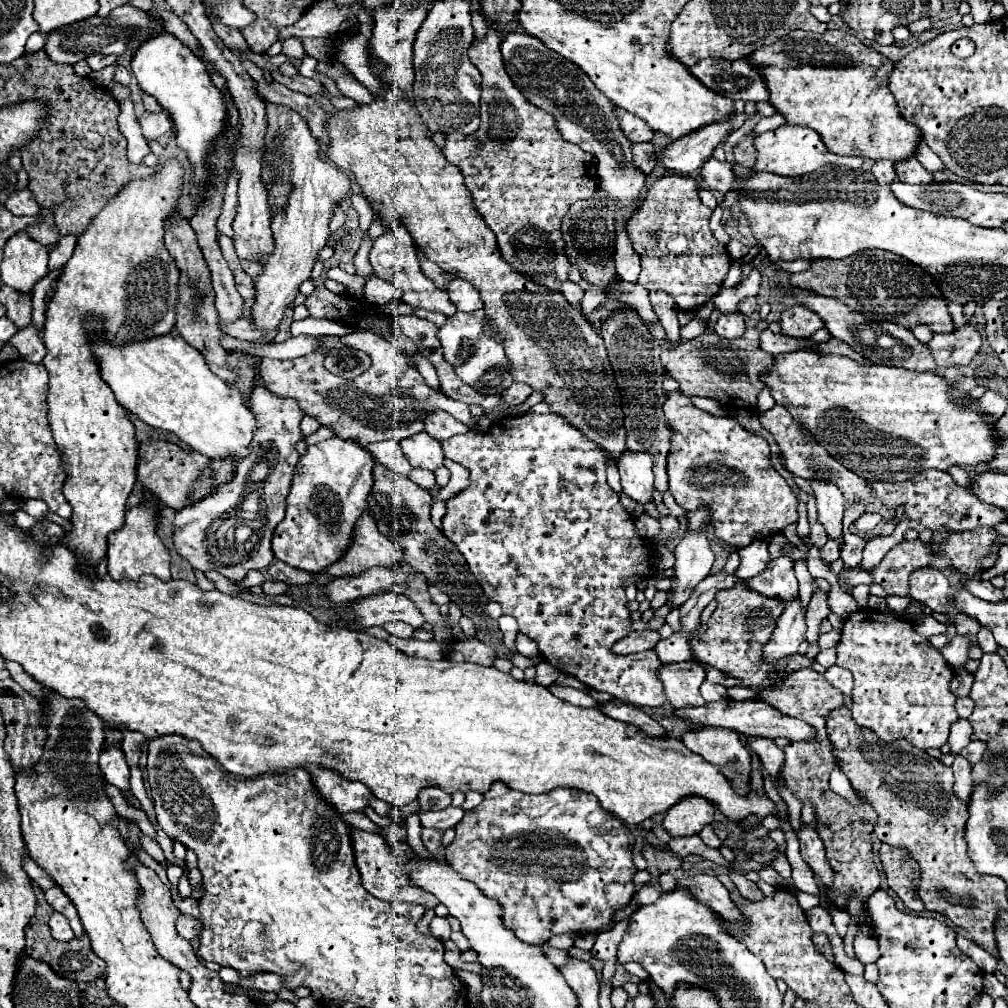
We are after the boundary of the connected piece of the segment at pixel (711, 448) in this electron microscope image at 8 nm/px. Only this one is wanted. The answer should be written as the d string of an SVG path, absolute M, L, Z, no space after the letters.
M668 392L666 398L668 398L668 400L664 402L664 416L666 416L666 422L668 422L670 430L672 430L672 448L670 448L670 454L668 454L668 476L670 476L670 492L672 492L672 496L674 496L674 500L676 500L678 506L682 506L684 510L690 512L690 510L696 510L696 508L702 506L702 504L708 504L708 508L710 508L710 512L712 512L712 526L716 528L716 536L722 538L724 542L728 542L730 546L738 546L738 548L748 546L748 544L756 538L756 534L760 534L760 532L764 532L764 534L774 534L774 532L780 532L782 528L786 528L788 524L792 524L792 522L798 520L798 510L796 510L798 498L796 498L796 494L792 492L792 488L788 486L786 478L782 478L782 476L774 470L772 460L770 460L770 446L768 446L768 442L766 442L764 438L746 432L734 418L718 418L718 416L712 416L712 414L708 414L708 412L702 412L702 410L694 408L692 402L690 402L682 392Z

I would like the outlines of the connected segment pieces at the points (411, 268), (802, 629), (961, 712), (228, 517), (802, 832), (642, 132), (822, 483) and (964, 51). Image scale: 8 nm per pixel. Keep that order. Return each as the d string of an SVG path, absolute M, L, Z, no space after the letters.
M400 224L400 226L388 226L380 238L376 238L372 252L370 252L370 264L374 268L374 274L378 278L388 280L394 284L398 290L402 290L402 300L414 308L424 308L430 312L440 312L446 318L456 312L456 306L448 300L448 294L436 284L426 278L418 266L418 256L416 256L416 244L410 236L410 232Z
M796 598L786 604L770 642L764 646L766 662L794 654L804 640L806 640L806 610L802 606L802 600Z
M959 697L956 699L955 708L960 718L968 719L972 714L975 703L970 697Z
M256 370L248 402L258 418L252 454L236 466L232 482L218 488L212 496L182 508L174 520L174 546L178 554L196 570L216 570L232 582L242 580L248 570L262 570L274 562L270 544L274 528L286 514L286 498L300 460L296 442L302 438L300 420L304 418L296 400L272 396L272 392L264 388L264 382L260 382L260 370Z
M802 822L800 830L798 830L798 842L800 842L800 854L806 860L806 864L814 870L816 876L820 876L820 880L824 884L830 884L834 872L824 858L824 844L810 824Z
M614 106L616 118L620 120L620 128L622 132L632 140L632 142L652 142L654 138L654 130L648 128L648 124L644 120L640 120L638 116L624 112L624 108Z
M810 480L810 486L816 496L818 520L824 524L828 538L842 540L842 514L844 514L844 496L828 480Z
M960 39L952 45L951 50L956 57L963 59L975 52L975 44L968 39Z

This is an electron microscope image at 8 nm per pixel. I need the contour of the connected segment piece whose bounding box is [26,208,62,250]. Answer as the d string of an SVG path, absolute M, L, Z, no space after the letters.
M40 208L40 216L42 216L42 224L32 224L26 232L32 240L44 244L48 250L56 248L58 240L62 238L56 224L54 224L54 216L48 212L48 208Z

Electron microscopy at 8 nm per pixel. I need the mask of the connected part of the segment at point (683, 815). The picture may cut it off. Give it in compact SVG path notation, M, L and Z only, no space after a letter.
M684 796L680 804L674 804L664 816L664 828L672 836L700 834L700 830L714 820L716 806L700 796Z

